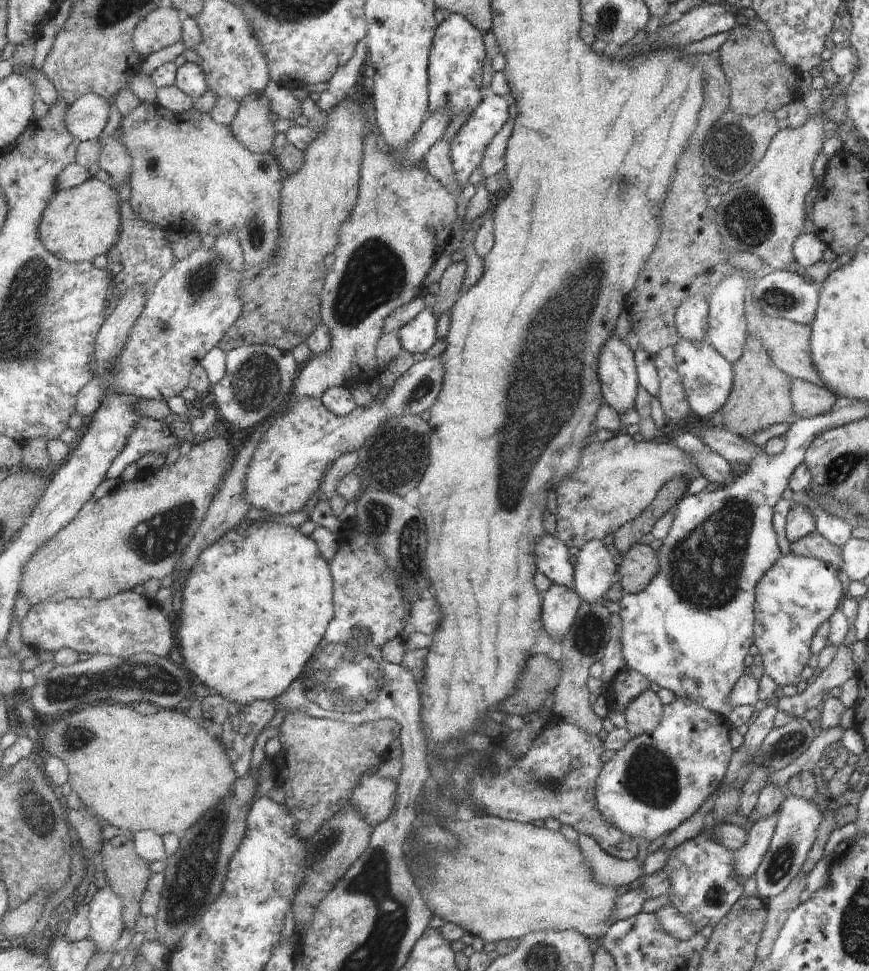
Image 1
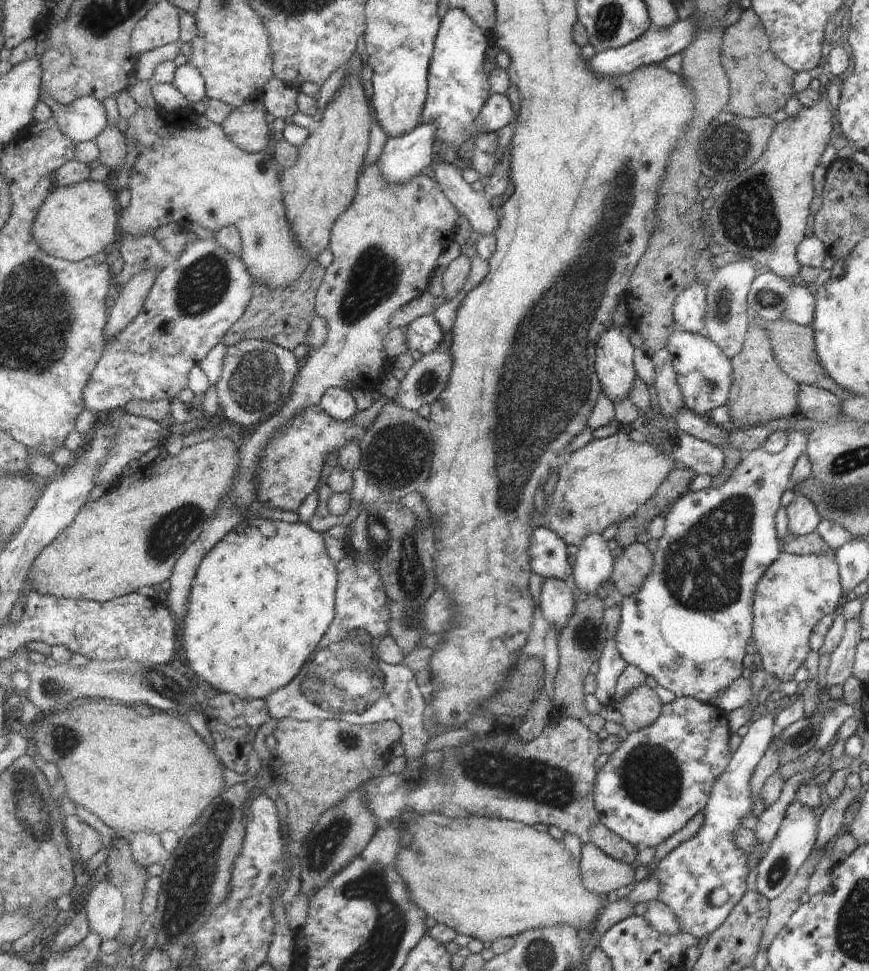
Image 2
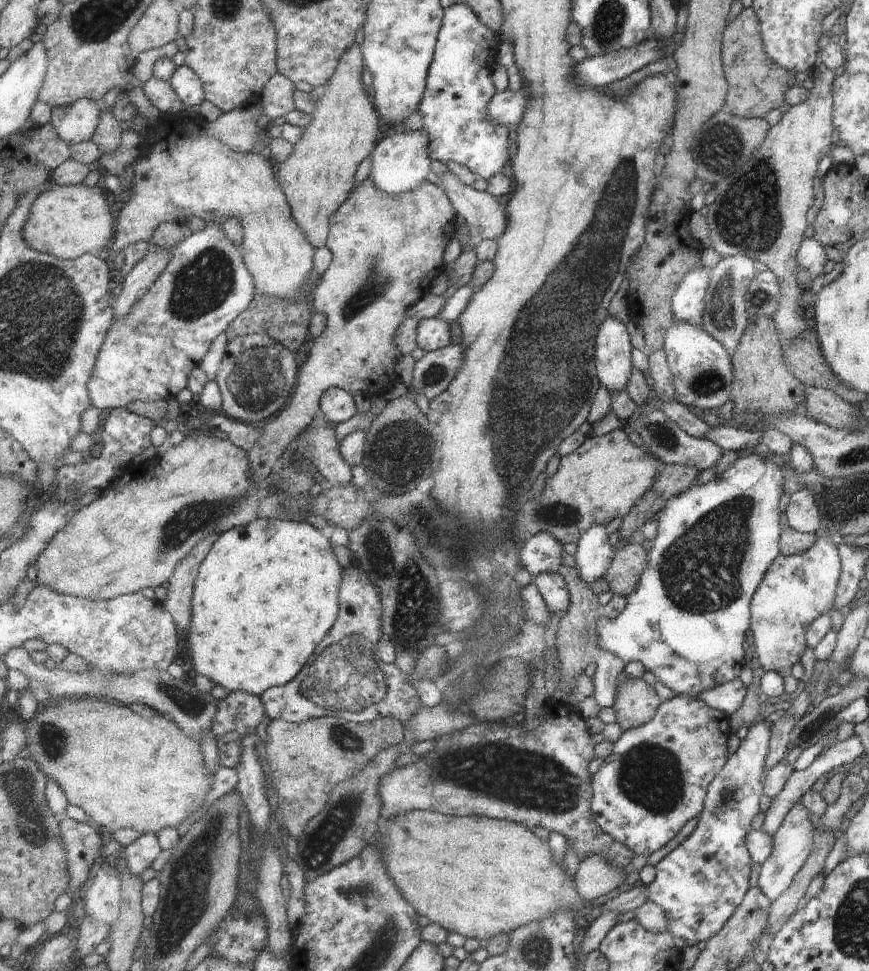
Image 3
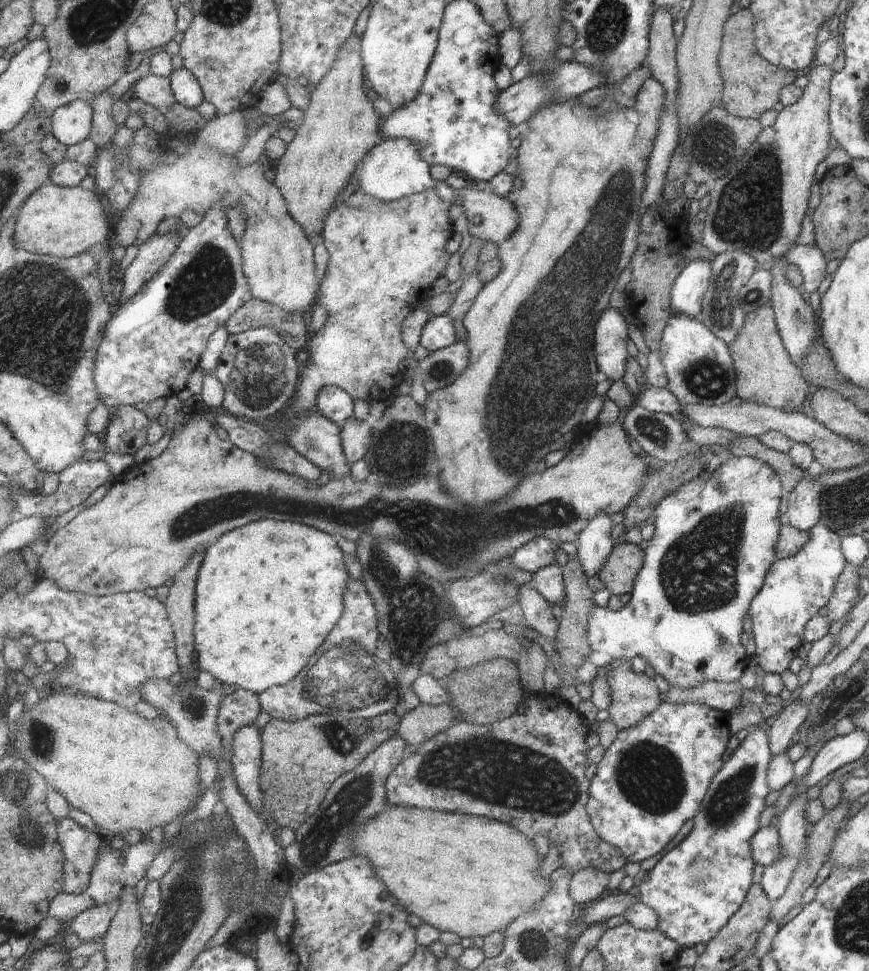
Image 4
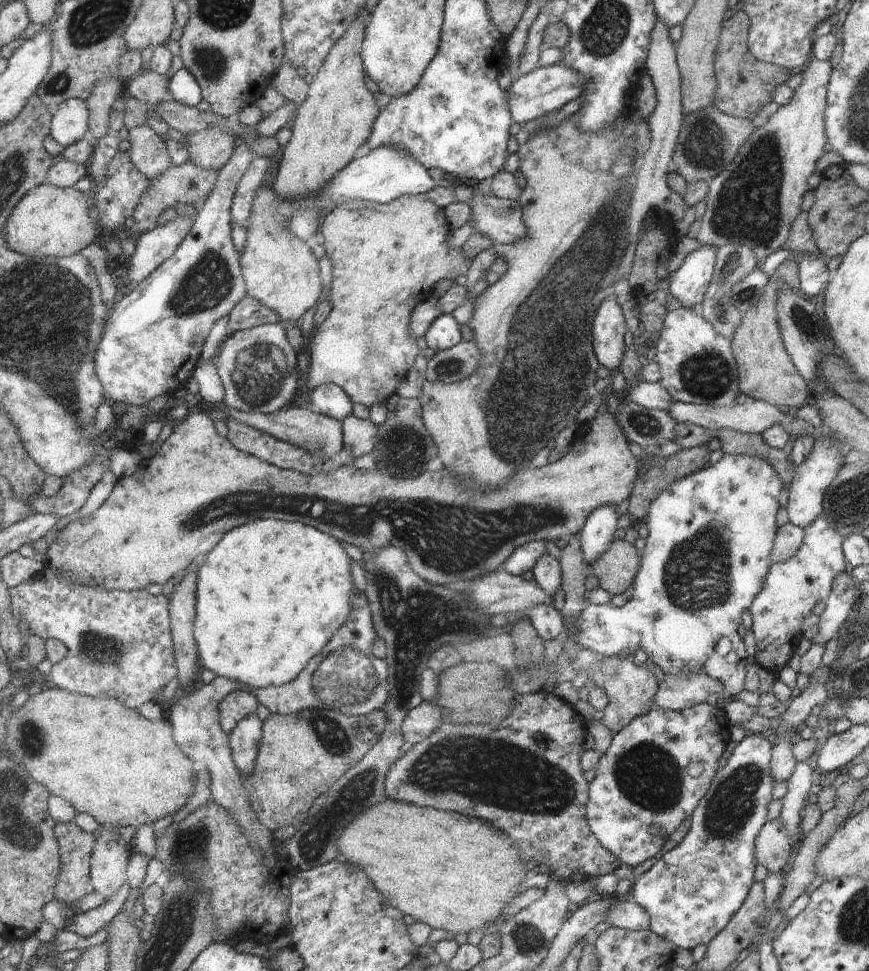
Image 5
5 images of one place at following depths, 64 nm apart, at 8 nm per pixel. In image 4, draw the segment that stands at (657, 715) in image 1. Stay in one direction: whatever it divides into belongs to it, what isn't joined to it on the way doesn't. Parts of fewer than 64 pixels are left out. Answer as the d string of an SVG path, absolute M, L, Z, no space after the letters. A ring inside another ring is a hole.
M611 659L607 664L600 667L601 671L607 673L609 686L611 686L611 706L607 708L608 718L617 729L618 733L639 724L643 718L656 712L663 703L659 688L651 676L643 672L635 672L631 668L631 661Z

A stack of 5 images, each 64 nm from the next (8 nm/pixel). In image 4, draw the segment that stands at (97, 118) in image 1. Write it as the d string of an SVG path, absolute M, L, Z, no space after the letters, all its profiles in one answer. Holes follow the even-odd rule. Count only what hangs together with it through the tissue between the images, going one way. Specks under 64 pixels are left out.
M73 100L52 113L52 134L65 146L90 139L93 108L85 100Z

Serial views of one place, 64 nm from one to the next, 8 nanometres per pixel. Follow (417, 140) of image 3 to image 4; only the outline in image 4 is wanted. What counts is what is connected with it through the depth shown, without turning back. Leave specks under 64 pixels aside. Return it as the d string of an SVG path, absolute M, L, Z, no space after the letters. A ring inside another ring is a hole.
M409 138L385 139L377 145L357 164L357 170L353 172L351 180L357 180L357 191L365 192L367 196L393 202L405 196L416 193L421 194L429 188L435 188L437 181L429 174L429 164L423 160L419 144Z

